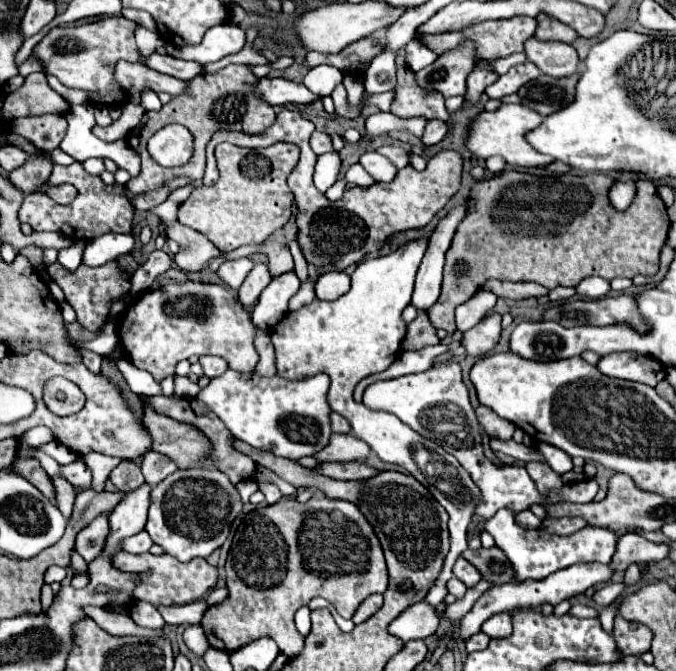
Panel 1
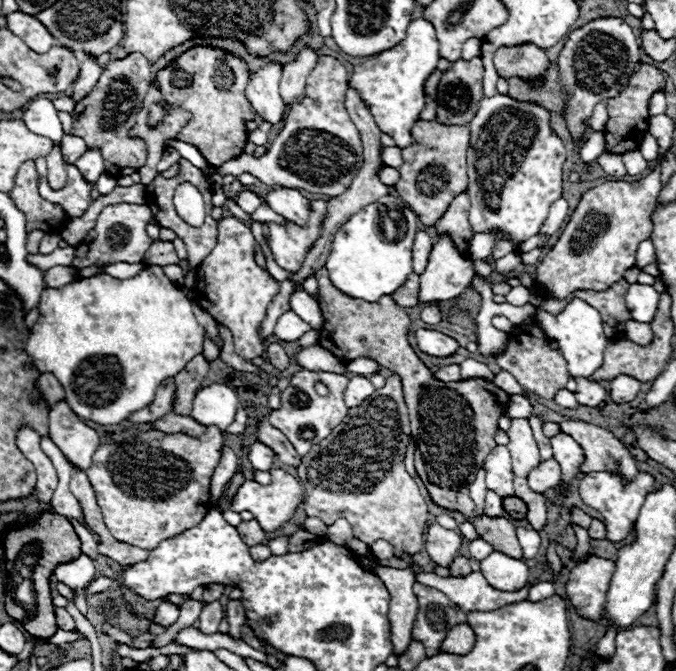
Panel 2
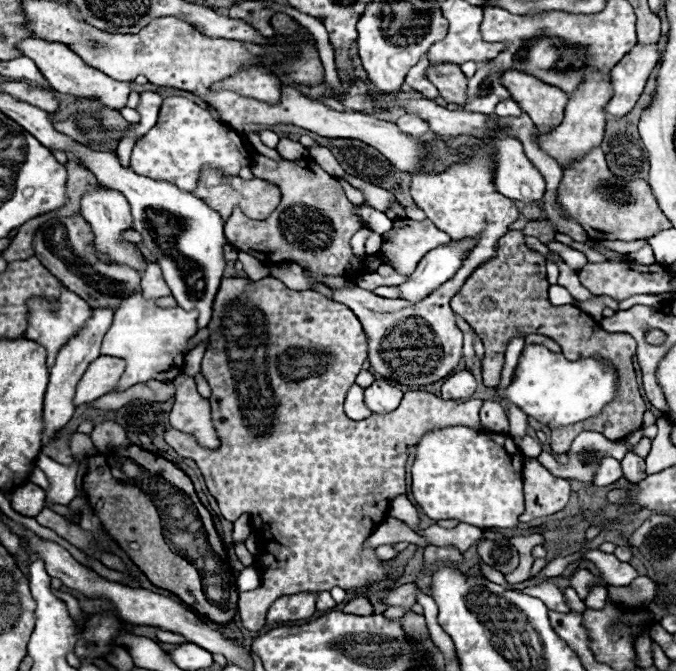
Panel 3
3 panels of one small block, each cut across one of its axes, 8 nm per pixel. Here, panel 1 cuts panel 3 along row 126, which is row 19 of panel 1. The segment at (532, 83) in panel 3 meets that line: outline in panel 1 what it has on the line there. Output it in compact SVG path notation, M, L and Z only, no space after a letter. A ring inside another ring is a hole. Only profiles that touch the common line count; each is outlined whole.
M538 14L538 28L536 28L536 38L538 40L558 40L558 42L566 42L572 44L578 38L578 32L572 30L570 26L556 22L554 18L546 16L546 14Z

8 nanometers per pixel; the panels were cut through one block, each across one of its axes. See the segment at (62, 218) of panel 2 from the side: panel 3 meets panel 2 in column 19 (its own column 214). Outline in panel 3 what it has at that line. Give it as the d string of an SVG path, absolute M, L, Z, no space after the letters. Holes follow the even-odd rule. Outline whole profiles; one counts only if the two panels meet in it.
M206 168L202 170L198 188L194 190L194 194L198 198L202 198L204 202L208 202L208 206L212 206L214 210L218 210L222 214L224 220L228 220L228 216L232 214L232 210L238 206L248 218L254 220L264 220L266 216L270 216L270 212L274 212L274 208L280 204L280 188L276 188L276 184L266 182L266 180L242 180L240 176L236 178L226 178L222 176L218 170Z

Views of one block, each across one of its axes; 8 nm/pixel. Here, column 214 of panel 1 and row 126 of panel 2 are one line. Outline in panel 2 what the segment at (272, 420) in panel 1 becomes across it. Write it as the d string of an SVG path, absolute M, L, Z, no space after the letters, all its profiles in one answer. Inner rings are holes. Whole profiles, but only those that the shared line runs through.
M416 18L408 26L406 40L392 48L390 52L382 52L378 56L368 58L366 62L354 66L350 84L360 94L362 102L370 108L380 132L394 138L398 148L406 148L414 144L412 128L420 120L420 112L424 110L424 84L428 76L436 70L438 56L438 40L434 26L424 20Z

